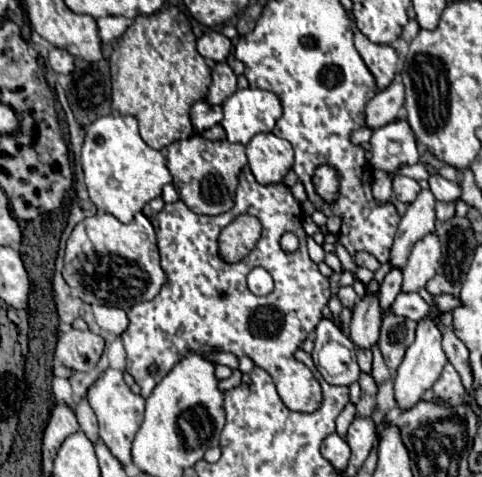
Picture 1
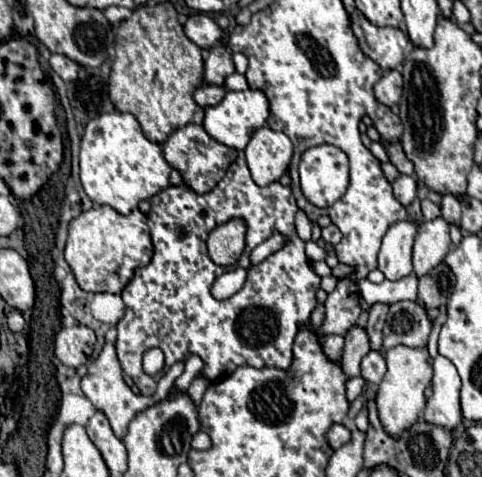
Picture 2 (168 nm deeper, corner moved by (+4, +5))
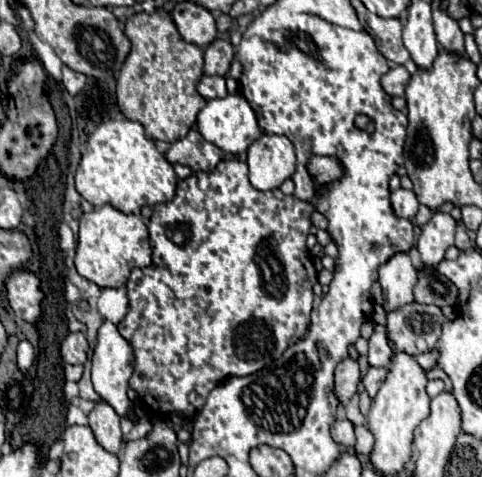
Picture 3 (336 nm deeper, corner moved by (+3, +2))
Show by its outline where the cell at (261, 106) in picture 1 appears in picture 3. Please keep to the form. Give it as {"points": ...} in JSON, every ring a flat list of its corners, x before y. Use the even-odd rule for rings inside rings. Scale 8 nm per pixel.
{"points":[[228,94,226,98,214,98,208,100,206,106,198,112,198,120,196,120,196,128,198,132,212,142,214,146,218,146,224,152,230,154,240,154,246,152,248,146,262,136,262,130,258,126,258,118,256,112,252,110,252,106,248,104,248,100,242,94]]}

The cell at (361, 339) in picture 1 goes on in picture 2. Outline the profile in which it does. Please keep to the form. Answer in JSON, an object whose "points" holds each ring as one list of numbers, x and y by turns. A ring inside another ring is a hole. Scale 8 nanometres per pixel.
{"points":[[353,325,345,335,345,351,341,361,341,369,347,373,347,377,359,375,359,363,363,355,367,355,367,351,371,351,367,331,359,325]]}

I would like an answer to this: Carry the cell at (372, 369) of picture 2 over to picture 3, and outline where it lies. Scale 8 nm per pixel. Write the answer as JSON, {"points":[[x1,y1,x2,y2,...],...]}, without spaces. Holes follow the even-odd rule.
{"points":[[370,368,366,378,364,378,364,386,366,386,366,392,370,394,370,398,376,396,376,392,380,390,380,386,384,384,388,376,388,370,386,368]]}

